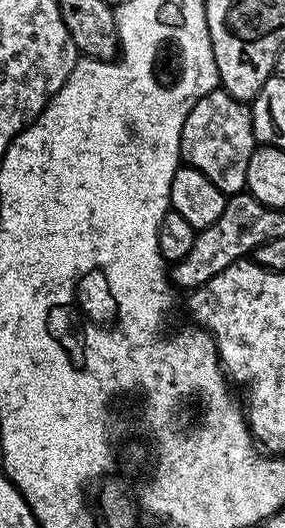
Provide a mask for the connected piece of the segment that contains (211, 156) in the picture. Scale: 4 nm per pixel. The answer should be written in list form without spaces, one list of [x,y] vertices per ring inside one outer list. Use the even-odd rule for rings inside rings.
[[[220,87],[202,96],[194,104],[192,111],[189,111],[189,115],[186,116],[185,125],[181,131],[179,151],[180,158],[186,164],[207,175],[222,193],[231,196],[246,190],[246,172],[249,167],[249,158],[255,150],[256,144],[250,106],[246,102],[233,99],[231,95]]]

